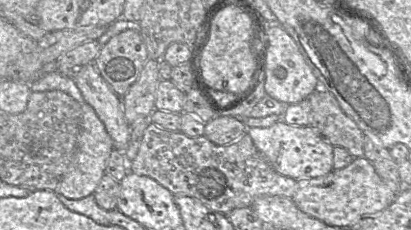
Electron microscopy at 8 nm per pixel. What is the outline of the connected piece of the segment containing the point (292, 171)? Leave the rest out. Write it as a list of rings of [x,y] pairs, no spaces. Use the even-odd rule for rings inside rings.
[[[281,119],[266,128],[248,128],[247,134],[270,166],[283,176],[305,180],[325,176],[333,170],[334,146],[310,126],[293,126]]]

